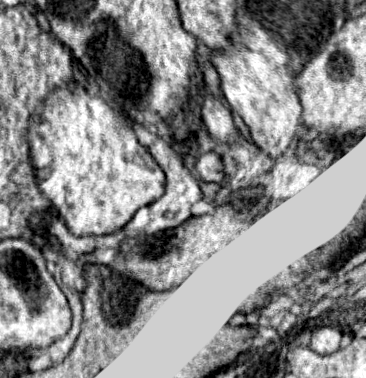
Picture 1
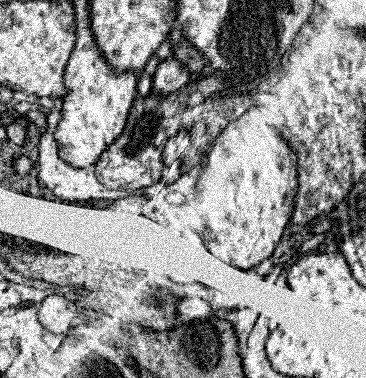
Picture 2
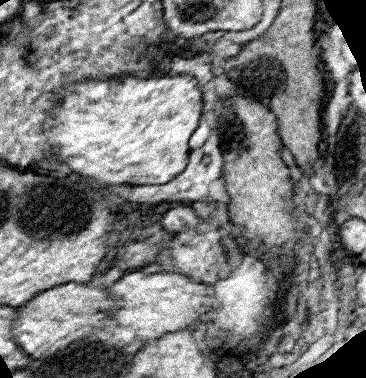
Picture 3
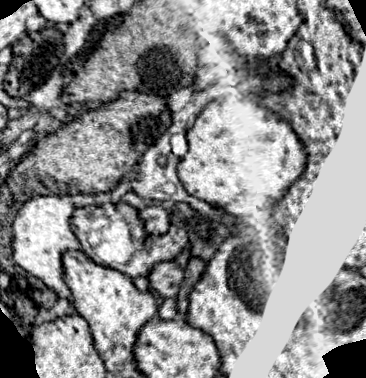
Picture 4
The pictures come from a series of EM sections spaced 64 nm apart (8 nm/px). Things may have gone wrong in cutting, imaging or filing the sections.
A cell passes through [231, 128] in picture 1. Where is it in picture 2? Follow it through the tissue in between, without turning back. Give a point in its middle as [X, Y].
[167, 78]

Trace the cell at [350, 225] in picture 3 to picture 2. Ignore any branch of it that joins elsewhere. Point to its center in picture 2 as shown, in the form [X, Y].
[54, 314]

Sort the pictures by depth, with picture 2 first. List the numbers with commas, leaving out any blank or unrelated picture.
2, 4, 3, 1

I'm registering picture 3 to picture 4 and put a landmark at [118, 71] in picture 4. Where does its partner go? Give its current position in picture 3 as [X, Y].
[292, 110]

